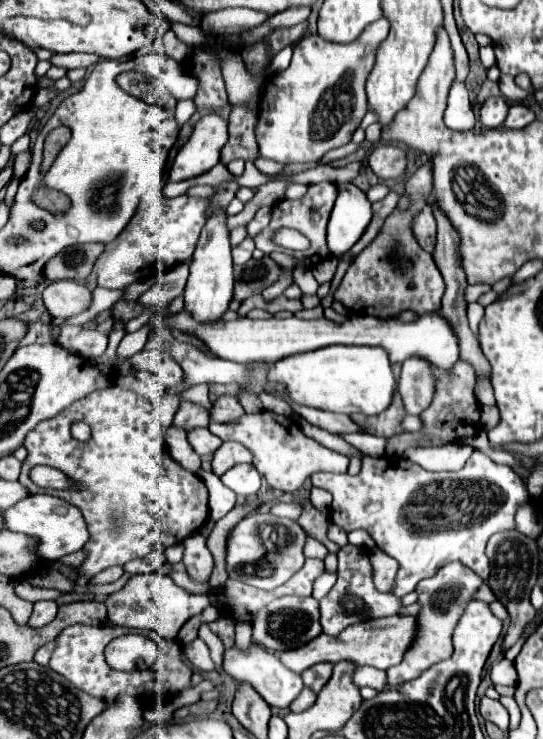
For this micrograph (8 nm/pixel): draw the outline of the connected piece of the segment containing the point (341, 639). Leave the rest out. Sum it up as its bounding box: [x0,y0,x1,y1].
[276,616,416,674]

